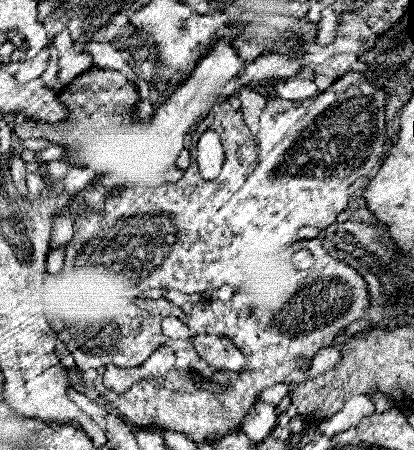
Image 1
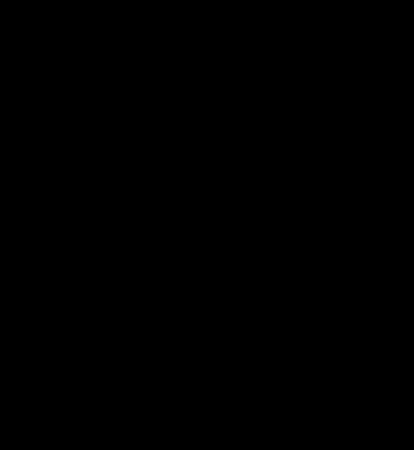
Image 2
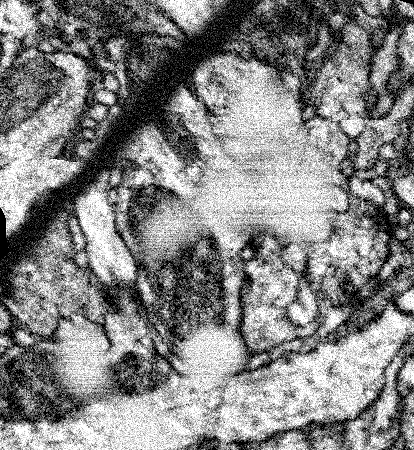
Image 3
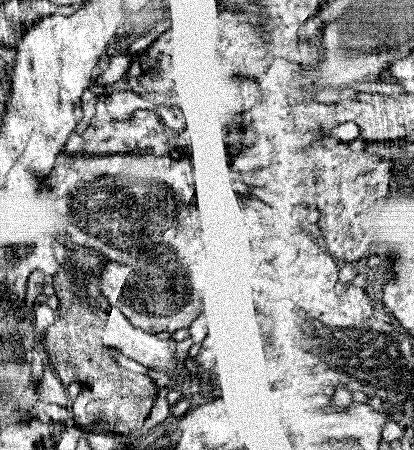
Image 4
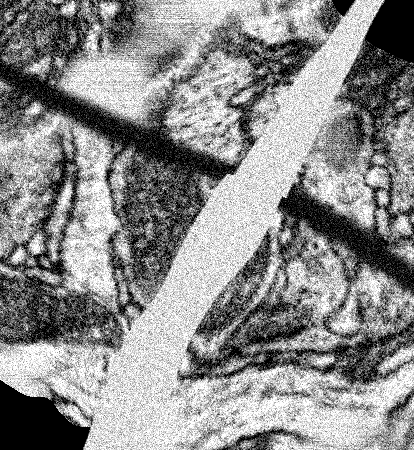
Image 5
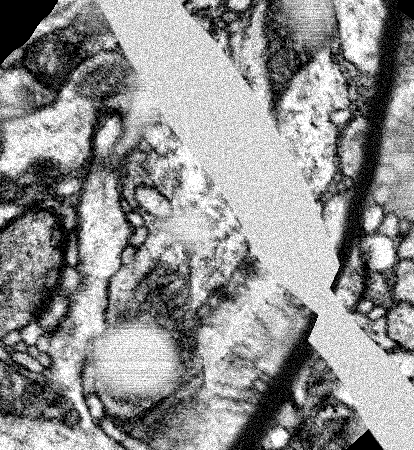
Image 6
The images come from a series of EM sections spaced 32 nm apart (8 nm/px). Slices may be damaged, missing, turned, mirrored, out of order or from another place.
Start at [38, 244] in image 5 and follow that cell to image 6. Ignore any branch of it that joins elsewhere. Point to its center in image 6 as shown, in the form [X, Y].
[30, 334]

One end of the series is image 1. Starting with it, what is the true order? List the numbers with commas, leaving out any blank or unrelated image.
1, 6, 5, 3, 4

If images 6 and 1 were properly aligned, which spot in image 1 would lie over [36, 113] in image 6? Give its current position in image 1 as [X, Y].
[184, 7]

